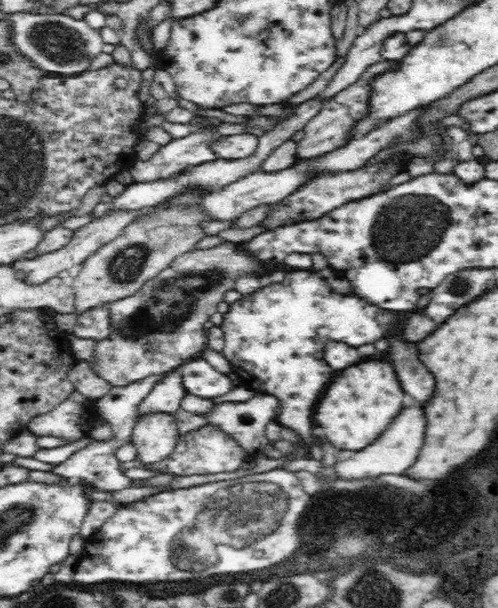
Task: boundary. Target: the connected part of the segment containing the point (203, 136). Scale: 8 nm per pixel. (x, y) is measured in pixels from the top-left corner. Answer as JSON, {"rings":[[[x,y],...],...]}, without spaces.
{"rings":[[[224,123],[217,127],[216,131],[201,132],[199,134],[191,134],[181,139],[172,139],[171,142],[165,144],[151,158],[147,160],[135,159],[135,161],[127,168],[124,179],[132,184],[149,184],[149,182],[157,182],[157,180],[173,180],[179,178],[185,172],[193,172],[197,166],[203,164],[211,164],[217,159],[216,156],[209,150],[209,143],[217,135],[241,134],[245,132],[245,126],[239,124]]]}

